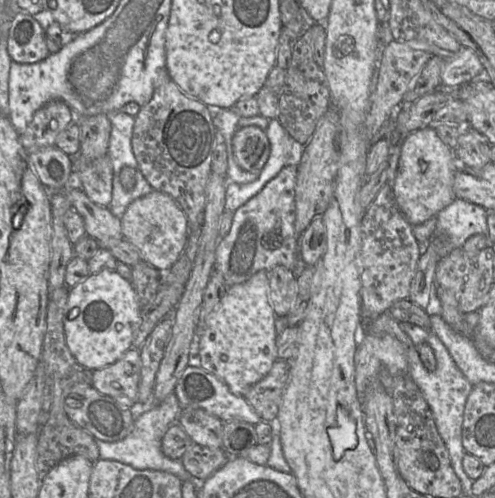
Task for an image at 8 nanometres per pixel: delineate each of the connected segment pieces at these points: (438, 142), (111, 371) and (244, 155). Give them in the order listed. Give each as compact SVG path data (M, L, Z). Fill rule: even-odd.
M434 126L416 130L406 136L401 146L392 189L399 210L412 226L436 217L455 201L453 183L458 165L453 149L439 138Z
M132 347L115 363L94 370L92 386L130 409L137 403L141 367L140 350Z
M245 126L232 138L232 149L238 165L245 171L261 171L270 154L266 132L258 126Z

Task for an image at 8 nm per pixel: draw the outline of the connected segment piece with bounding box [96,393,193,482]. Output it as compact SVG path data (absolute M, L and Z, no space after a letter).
M174 393L168 395L163 401L155 403L151 409L139 417L135 417L133 429L124 439L117 442L96 441L100 459L118 461L137 470L167 472L175 475L182 482L193 480L180 460L172 460L166 457L161 449L163 436L170 426L178 423L180 409Z

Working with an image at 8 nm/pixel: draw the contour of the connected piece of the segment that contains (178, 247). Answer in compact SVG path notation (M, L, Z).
M153 190L134 200L121 217L123 238L139 251L141 260L159 271L168 271L183 252L188 237L186 214L168 194Z

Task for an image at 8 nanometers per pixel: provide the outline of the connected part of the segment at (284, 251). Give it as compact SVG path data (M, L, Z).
M286 165L259 193L234 211L231 229L216 247L215 267L222 273L228 287L247 281L260 270L269 272L276 266L284 266L296 271L299 267L299 236L295 230L297 173L297 165Z

